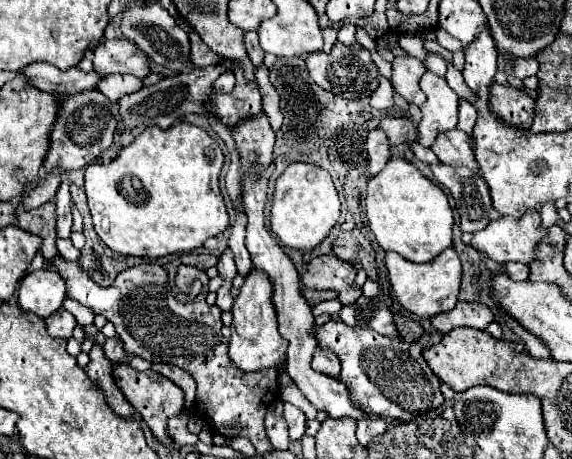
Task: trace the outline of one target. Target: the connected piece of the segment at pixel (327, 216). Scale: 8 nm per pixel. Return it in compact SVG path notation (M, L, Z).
M291 163L275 183L271 229L291 249L303 253L313 251L331 231L339 219L339 195L331 181L331 175L309 163Z

